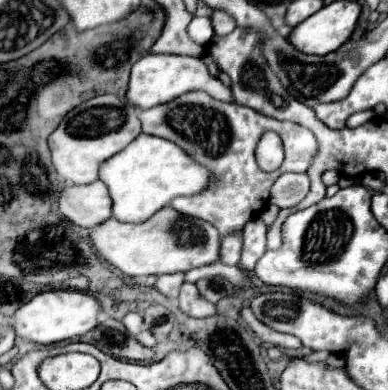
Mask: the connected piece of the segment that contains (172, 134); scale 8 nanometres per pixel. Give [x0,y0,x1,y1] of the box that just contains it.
[138,92,316,236]

